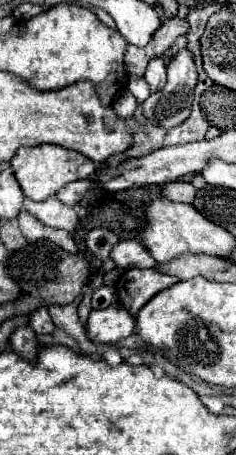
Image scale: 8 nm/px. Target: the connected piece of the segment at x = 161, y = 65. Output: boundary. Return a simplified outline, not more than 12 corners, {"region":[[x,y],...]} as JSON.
{"region":[[154,57],[144,73],[150,93],[166,83],[166,63]]}

